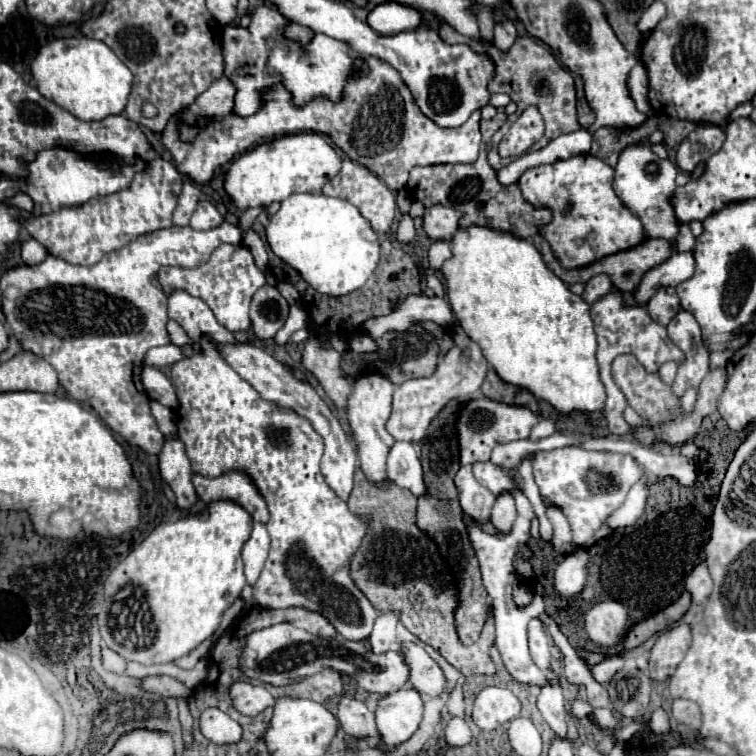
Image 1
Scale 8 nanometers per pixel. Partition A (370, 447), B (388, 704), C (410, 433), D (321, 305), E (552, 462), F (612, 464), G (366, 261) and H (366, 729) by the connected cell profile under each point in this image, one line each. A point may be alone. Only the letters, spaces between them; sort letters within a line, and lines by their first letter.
A
B
C
D
E F
G
H

